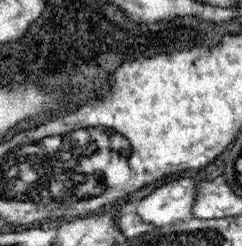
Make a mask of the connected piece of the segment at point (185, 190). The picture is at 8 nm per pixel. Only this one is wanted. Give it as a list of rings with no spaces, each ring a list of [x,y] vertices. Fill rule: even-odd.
[[[190,177],[158,185],[141,199],[136,212],[144,222],[152,223],[158,228],[188,221],[192,217],[192,205],[196,199],[194,191],[198,182]]]

